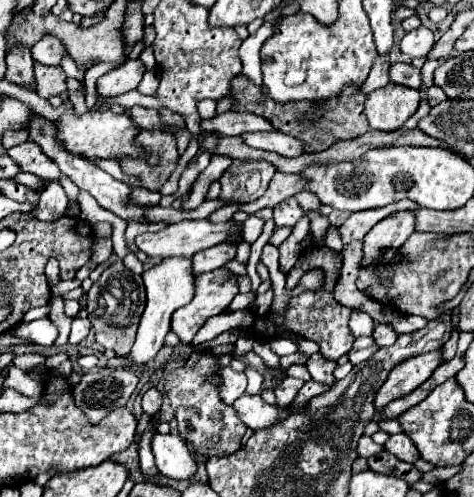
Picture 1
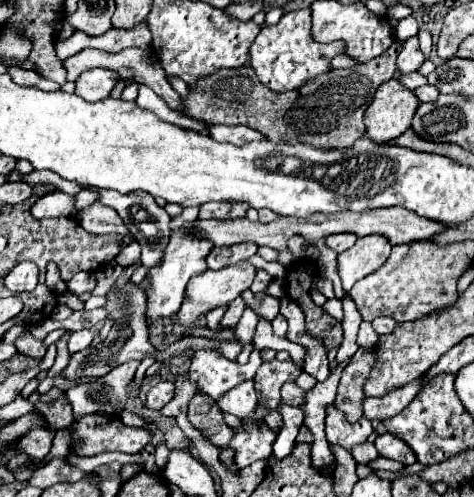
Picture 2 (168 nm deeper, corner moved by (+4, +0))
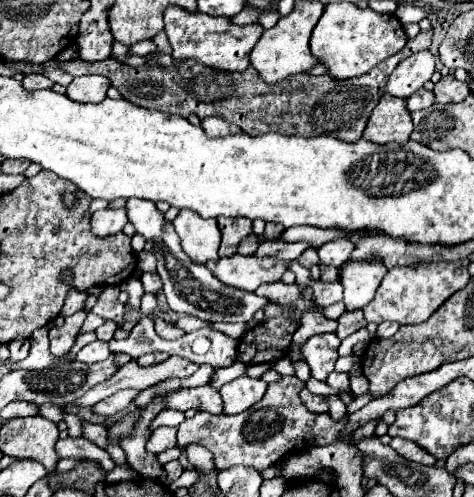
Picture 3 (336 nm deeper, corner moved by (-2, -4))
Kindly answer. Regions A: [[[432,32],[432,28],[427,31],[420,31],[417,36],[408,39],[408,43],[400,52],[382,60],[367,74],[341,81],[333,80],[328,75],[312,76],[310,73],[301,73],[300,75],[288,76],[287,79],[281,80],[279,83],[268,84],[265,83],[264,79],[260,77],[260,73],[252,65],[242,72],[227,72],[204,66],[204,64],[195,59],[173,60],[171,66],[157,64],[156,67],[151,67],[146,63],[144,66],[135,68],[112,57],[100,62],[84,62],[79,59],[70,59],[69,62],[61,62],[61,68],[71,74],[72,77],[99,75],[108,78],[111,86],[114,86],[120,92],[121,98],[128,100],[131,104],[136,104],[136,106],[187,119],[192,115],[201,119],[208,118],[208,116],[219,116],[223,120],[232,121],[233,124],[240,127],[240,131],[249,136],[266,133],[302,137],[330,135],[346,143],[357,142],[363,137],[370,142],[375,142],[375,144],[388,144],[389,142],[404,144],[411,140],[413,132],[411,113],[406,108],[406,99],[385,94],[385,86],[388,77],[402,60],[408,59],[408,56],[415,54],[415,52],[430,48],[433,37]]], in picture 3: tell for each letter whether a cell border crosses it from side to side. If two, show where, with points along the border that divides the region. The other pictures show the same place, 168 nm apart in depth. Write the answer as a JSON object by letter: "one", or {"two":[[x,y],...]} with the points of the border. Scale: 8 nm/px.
{"A":{"two":[[384,94],[379,98],[369,114],[361,134],[362,136]]}}

